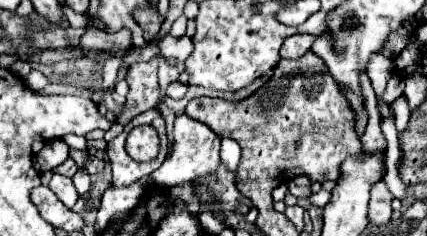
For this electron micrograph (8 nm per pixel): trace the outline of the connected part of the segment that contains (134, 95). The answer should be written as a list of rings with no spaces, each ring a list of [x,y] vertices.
[[[156,57],[148,63],[136,63],[136,65],[130,67],[130,71],[126,75],[130,91],[128,91],[128,97],[126,97],[124,111],[118,117],[118,121],[122,125],[126,125],[136,115],[140,115],[140,113],[152,109],[154,105],[158,105],[158,99],[160,99],[158,63],[160,63],[160,59]]]

